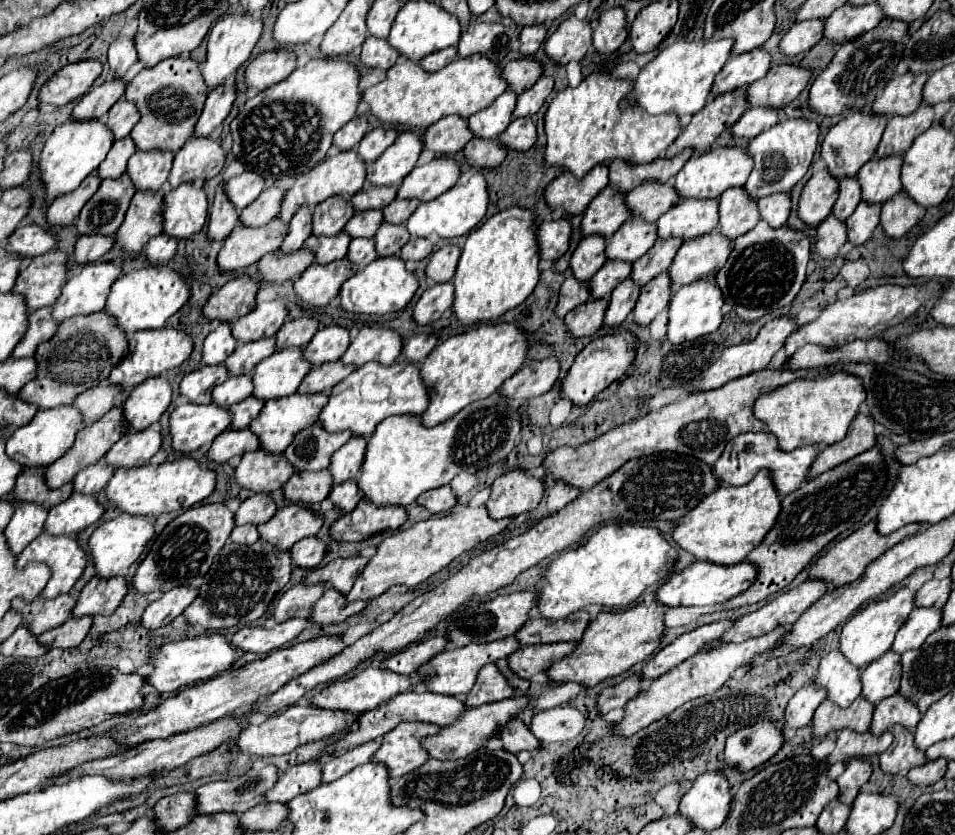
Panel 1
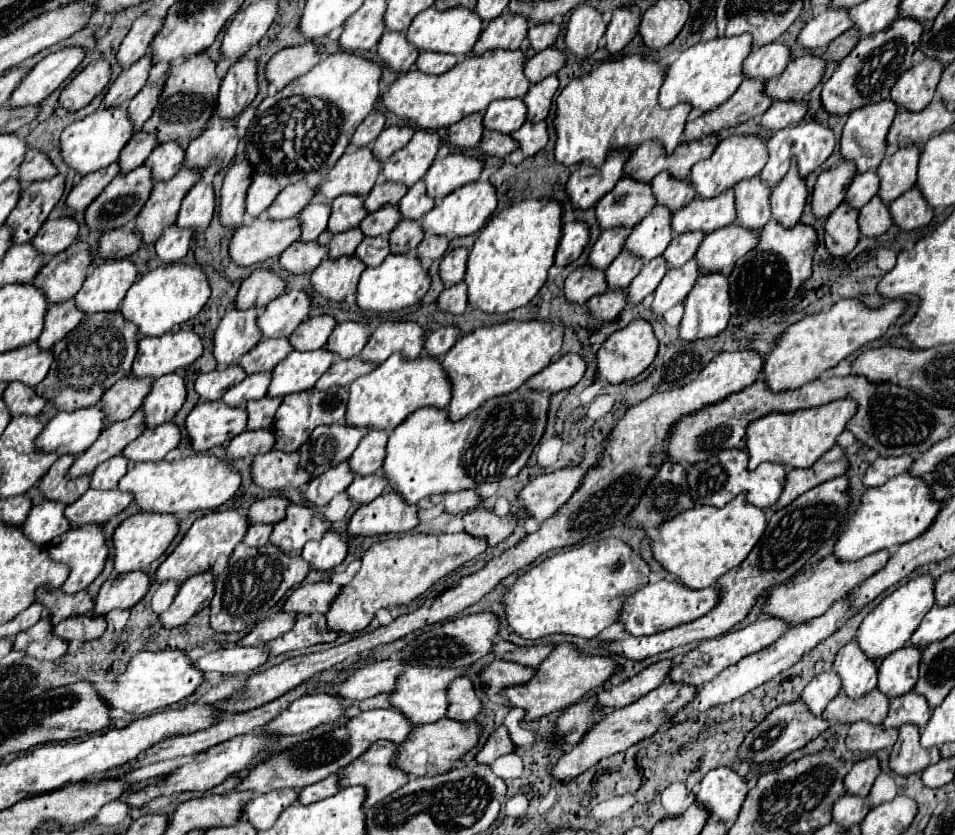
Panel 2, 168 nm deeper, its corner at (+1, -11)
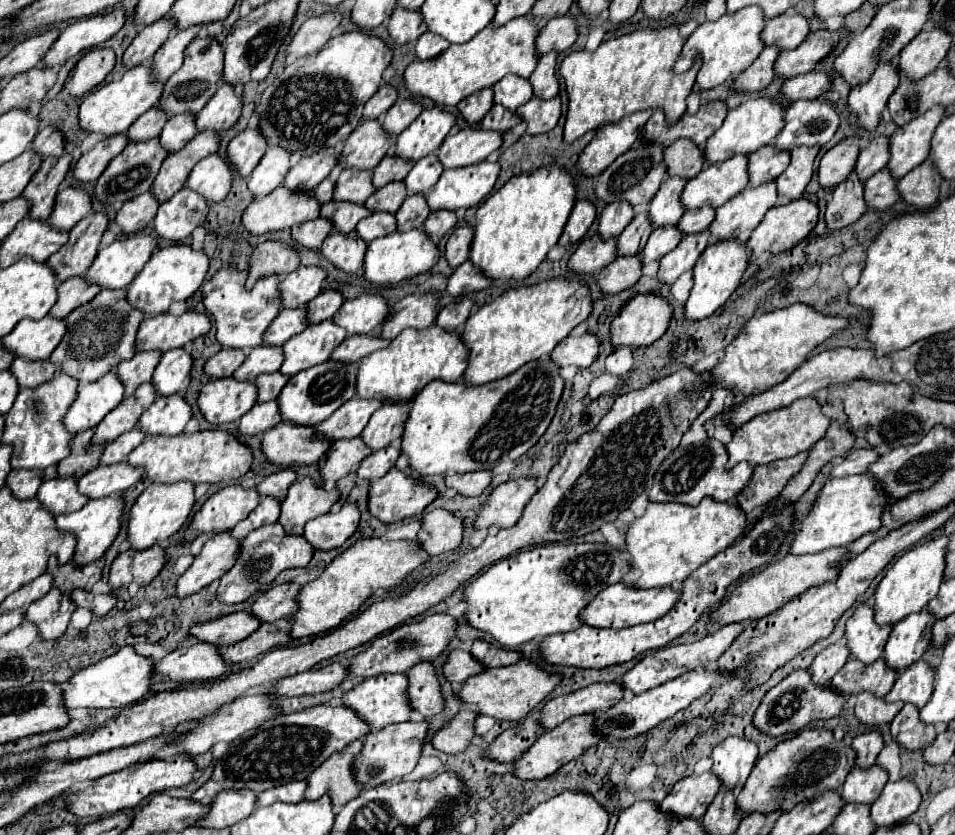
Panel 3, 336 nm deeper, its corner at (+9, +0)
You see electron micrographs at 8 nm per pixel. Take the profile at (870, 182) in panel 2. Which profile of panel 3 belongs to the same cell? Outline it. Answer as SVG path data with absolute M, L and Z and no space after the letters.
M876 136L870 140L870 144L860 152L856 172L862 180L868 180L872 174L882 170L886 162L890 160L890 150L888 150L888 136Z

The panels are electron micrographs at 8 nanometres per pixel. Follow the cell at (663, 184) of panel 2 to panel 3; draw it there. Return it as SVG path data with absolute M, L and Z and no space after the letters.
M686 138L670 144L664 154L664 162L668 166L670 176L684 176L694 178L704 168L704 154L702 148L694 146L694 142L686 142Z

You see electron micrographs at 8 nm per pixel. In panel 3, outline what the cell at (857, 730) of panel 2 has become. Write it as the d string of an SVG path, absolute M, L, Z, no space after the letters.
M862 692L862 694L856 694L854 712L862 724L878 728L882 724L892 722L902 706L904 706L902 702L886 702L884 698L878 698L870 692Z

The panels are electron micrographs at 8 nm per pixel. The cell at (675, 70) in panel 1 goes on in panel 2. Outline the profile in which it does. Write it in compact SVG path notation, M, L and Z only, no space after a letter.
M748 33L728 39L712 39L706 43L696 43L690 49L682 51L674 63L668 65L664 81L660 87L658 103L662 109L670 109L678 103L690 103L694 109L708 113L720 107L744 81L742 61L750 53L752 39Z

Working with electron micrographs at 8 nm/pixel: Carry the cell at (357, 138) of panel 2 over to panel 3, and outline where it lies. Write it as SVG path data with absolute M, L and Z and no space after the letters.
M382 84L380 90L366 102L364 118L380 118L398 98L398 90L392 84Z

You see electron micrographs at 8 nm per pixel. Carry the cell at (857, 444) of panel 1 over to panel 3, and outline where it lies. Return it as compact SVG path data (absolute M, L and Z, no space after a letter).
M802 452L794 458L782 458L770 464L754 466L750 482L736 496L736 504L740 506L740 510L744 510L746 514L752 514L764 508L766 504L770 504L772 498L782 492L786 482L802 468L806 454L808 452Z

